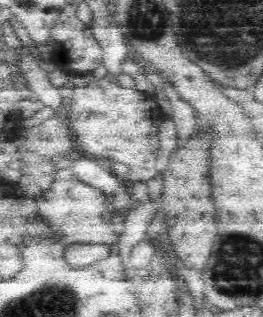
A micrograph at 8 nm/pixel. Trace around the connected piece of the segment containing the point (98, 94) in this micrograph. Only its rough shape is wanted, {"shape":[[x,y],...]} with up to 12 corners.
{"shape":[[116,76],[75,87],[71,134],[84,154],[159,174],[154,93]]}

